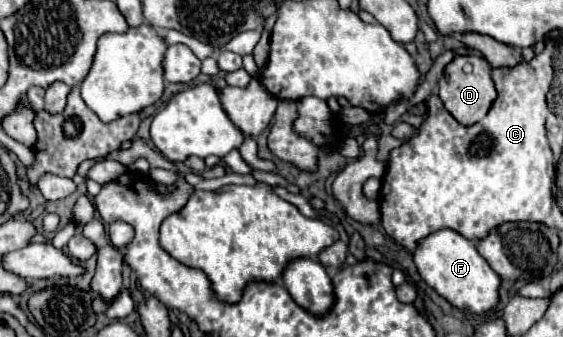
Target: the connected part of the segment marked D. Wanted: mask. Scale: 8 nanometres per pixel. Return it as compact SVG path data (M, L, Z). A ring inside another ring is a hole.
M456 56L444 68L444 74L440 76L438 88L440 88L440 100L444 102L446 110L464 126L476 124L480 118L484 118L486 112L490 110L494 98L496 98L494 82L490 78L490 64L482 56ZM462 64L472 64L472 70L464 72Z

